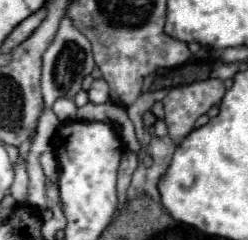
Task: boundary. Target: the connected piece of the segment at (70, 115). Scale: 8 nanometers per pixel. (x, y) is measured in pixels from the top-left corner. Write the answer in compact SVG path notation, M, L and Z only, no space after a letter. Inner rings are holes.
M59 99L59 101L55 101L53 113L57 115L57 119L61 123L67 123L67 121L75 121L77 119L77 107L75 107L75 103L71 99Z

